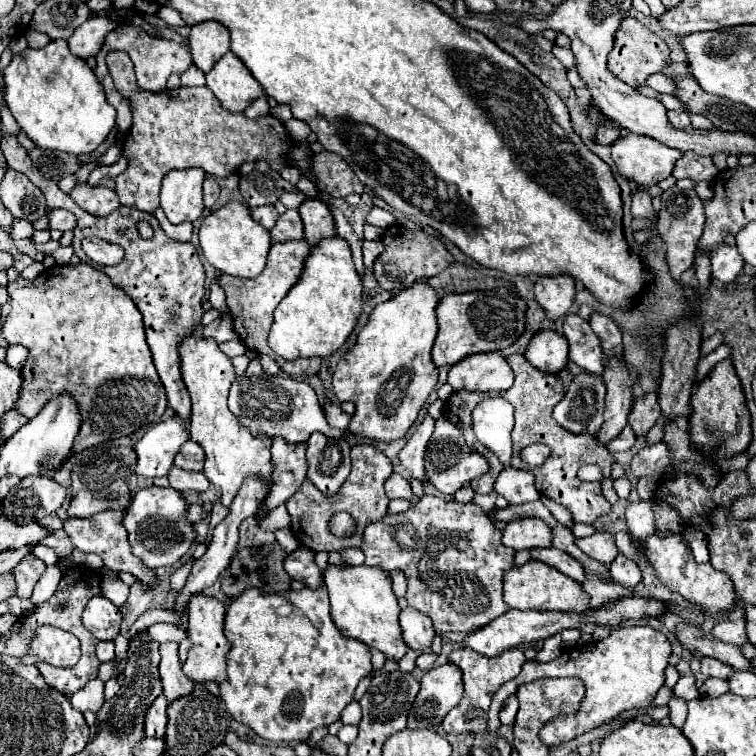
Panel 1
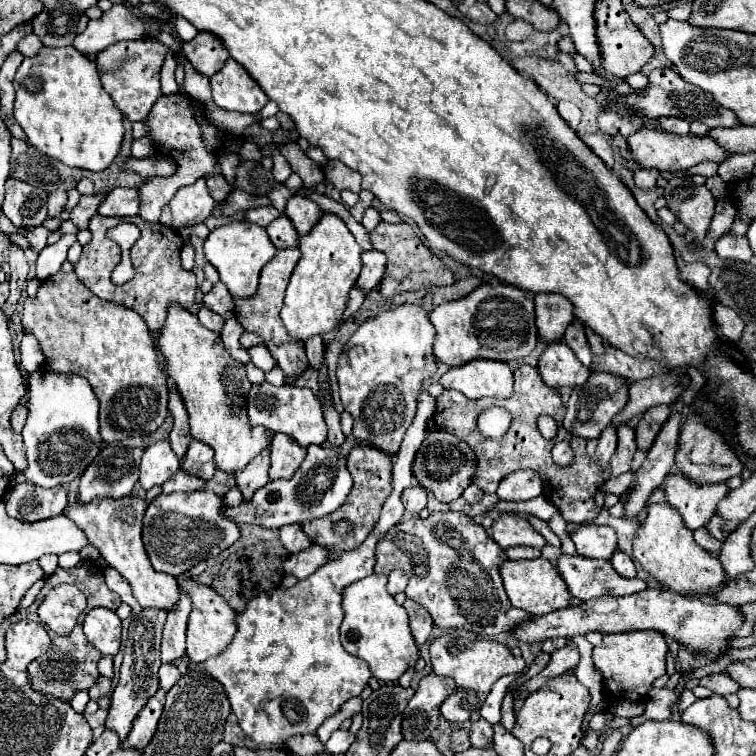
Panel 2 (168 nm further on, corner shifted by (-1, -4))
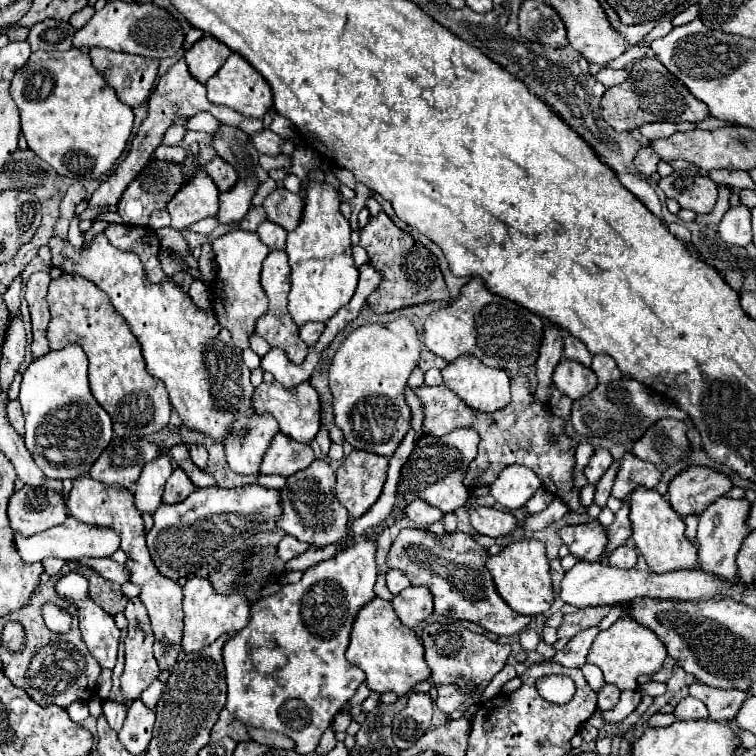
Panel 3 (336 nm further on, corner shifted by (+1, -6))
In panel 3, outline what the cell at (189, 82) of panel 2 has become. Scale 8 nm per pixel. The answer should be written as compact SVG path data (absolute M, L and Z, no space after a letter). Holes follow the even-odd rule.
M179 59L173 67L169 67L169 71L159 79L157 87L155 87L155 93L151 95L149 99L149 113L145 117L145 121L141 123L135 139L133 139L133 145L131 145L131 151L129 155L123 159L123 163L113 171L113 175L109 175L109 179L105 179L97 191L93 193L93 197L89 199L89 207L107 207L107 205L115 205L119 203L125 187L141 173L141 169L145 167L145 163L151 159L151 155L155 153L155 149L161 145L161 139L165 135L165 131L173 125L175 119L191 119L193 115L201 113L201 111L207 111L211 113L213 117L217 117L219 121L223 123L237 123L237 127L245 127L245 133L247 135L253 135L257 131L263 131L263 121L261 119L247 119L243 115L237 115L233 109L229 107L223 107L223 105L215 105L207 99L207 93L205 93L205 85L199 83L187 69L187 63L185 59Z

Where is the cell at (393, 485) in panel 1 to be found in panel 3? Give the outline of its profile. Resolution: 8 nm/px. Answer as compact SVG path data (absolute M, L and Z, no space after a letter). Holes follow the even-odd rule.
M415 499L409 507L407 507L407 517L413 519L421 529L427 529L431 523L441 521L443 519L443 511L437 511L435 507L429 507L425 501Z

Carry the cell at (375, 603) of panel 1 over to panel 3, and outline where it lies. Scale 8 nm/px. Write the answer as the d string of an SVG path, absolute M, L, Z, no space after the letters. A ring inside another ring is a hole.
M375 597L357 613L351 631L351 643L347 649L347 659L351 665L357 665L365 671L365 683L375 693L393 691L397 693L397 697L403 697L411 693L417 683L427 681L431 677L431 669L423 657L423 645L421 641L417 641L415 631L405 627L397 619L397 613L393 611L391 603L379 597Z

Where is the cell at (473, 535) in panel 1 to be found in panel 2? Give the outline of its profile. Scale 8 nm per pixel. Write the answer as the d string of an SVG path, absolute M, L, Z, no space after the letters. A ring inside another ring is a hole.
M439 511L427 519L415 517L393 525L375 547L375 573L389 575L393 569L401 569L409 577L405 595L429 611L439 629L465 629L479 635L497 635L509 631L519 621L530 617L521 609L515 609L503 589L499 565L507 559L505 551L487 535L483 525L475 523L463 511Z

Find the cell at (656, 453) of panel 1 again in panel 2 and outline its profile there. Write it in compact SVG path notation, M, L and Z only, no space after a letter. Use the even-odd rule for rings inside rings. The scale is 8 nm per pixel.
M627 471L627 473L623 473L621 477L611 477L611 479L605 479L603 481L603 485L599 487L601 491L605 491L605 493L613 493L613 495L623 495L625 491L627 491L627 487L631 485L631 481L635 479L635 473L633 471Z

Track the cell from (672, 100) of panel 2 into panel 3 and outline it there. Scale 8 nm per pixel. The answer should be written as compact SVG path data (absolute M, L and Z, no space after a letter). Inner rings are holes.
M655 57L637 59L631 69L627 81L621 85L609 87L601 97L601 115L615 131L633 131L651 121L703 121L707 117L707 107L697 101L685 85L673 77Z

